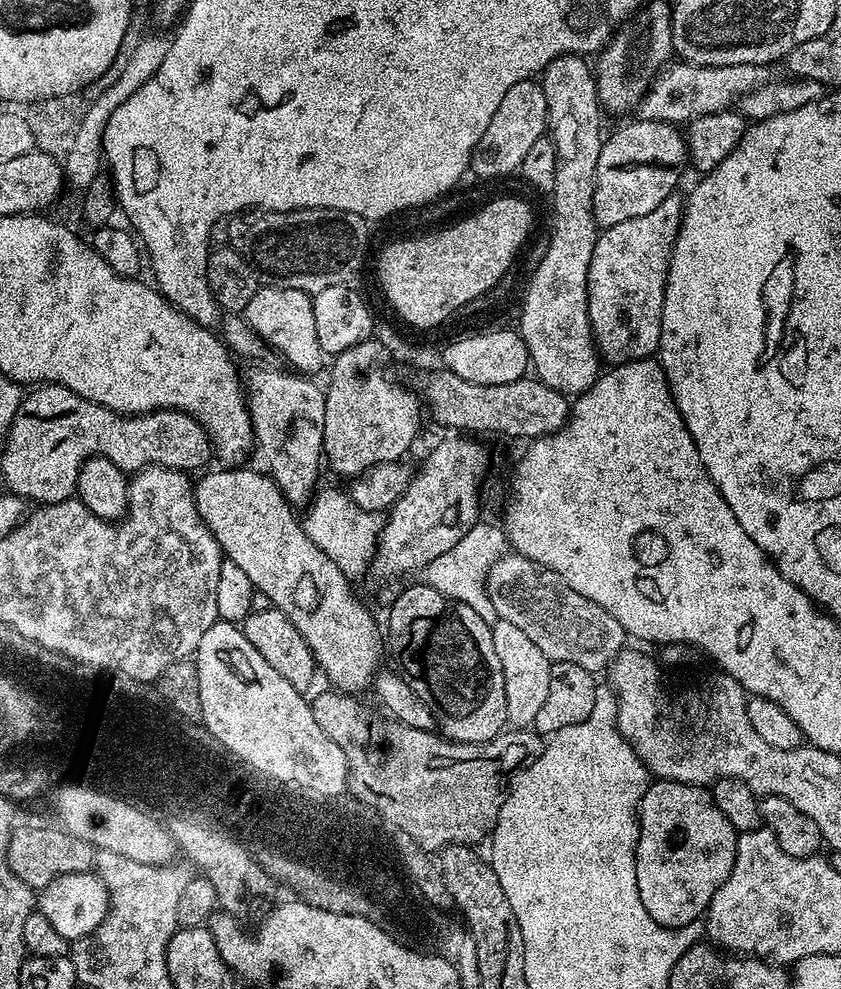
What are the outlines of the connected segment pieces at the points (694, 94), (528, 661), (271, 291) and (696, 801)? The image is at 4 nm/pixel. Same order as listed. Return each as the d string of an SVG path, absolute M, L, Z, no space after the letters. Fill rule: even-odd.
M672 62L656 77L651 88L634 110L641 120L664 120L667 124L687 125L689 120L727 112L750 90L769 84L773 69L766 64L735 64L734 66L702 66L687 62Z
M498 619L492 625L494 651L498 654L498 662L502 662L502 674L506 682L506 718L508 724L516 730L528 730L533 727L538 718L538 710L544 703L550 691L550 670L553 661L548 659L518 626L510 626L510 622Z
M261 286L250 298L250 306L242 313L248 325L279 354L281 361L289 369L300 374L316 374L326 364L326 354L318 342L318 329L314 323L312 296L302 290ZM325 360L325 364L324 364ZM324 364L324 365L323 365Z
M653 779L640 799L636 842L638 894L650 918L667 928L685 928L688 924L697 923L707 913L708 903L714 898L718 886L730 878L737 835L736 828L730 826L726 814L722 814L722 810L718 810L712 801L711 791L707 787Z

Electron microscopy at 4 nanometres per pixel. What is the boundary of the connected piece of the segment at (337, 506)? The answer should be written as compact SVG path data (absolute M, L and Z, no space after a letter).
M334 488L317 491L305 511L307 512L303 513L301 524L310 542L313 542L318 550L322 550L348 579L355 580L363 573L365 575L371 567L377 542L384 529L385 513L364 511L345 491L343 493Z

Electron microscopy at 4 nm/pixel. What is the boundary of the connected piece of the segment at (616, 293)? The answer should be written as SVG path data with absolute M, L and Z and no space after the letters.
M673 194L654 206L650 214L626 218L626 222L618 222L618 226L597 235L588 275L588 317L596 351L609 365L646 360L659 353L662 302L666 298L670 258L684 217L684 202L683 195Z

